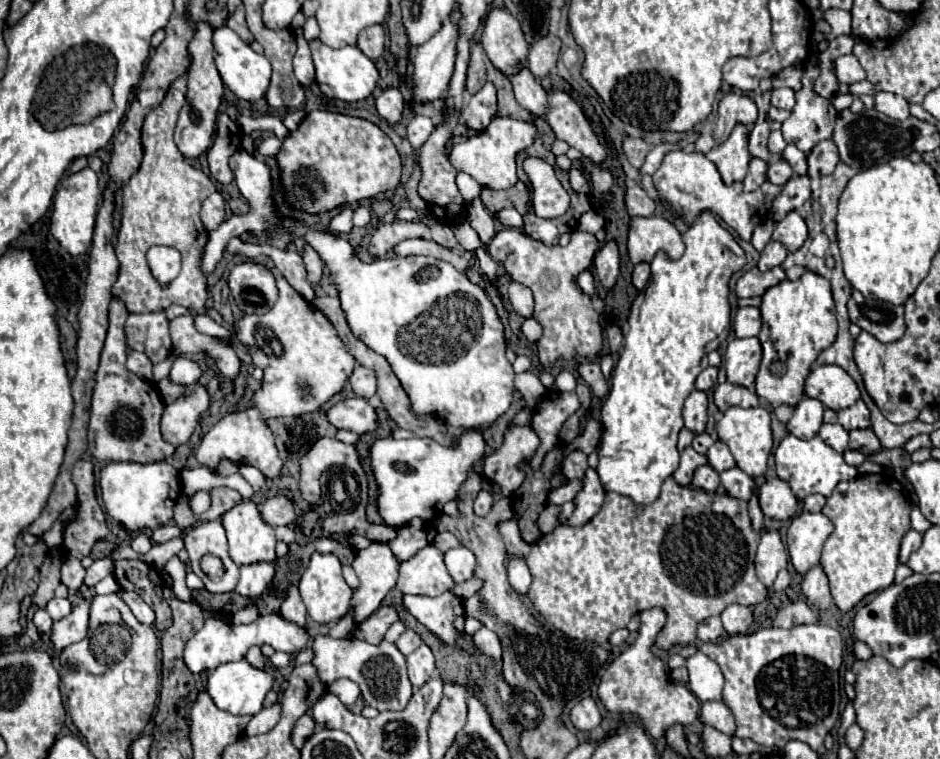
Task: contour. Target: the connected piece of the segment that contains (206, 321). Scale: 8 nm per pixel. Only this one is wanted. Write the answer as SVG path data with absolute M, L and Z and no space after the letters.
M195 316L195 326L201 334L209 334L209 336L215 336L215 338L221 338L221 340L227 340L231 336L229 330L215 324L209 316Z

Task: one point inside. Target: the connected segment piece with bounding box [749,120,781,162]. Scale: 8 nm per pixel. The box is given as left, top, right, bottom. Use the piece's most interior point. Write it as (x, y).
(758, 138)

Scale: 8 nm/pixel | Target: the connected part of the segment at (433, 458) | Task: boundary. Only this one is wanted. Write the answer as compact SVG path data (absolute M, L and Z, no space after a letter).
M465 432L461 436L461 446L447 448L431 438L395 440L389 436L375 440L369 454L379 486L379 514L387 526L399 528L415 516L429 522L443 514L443 504L457 498L457 490L467 478L467 470L475 460L485 456L485 440L477 432Z

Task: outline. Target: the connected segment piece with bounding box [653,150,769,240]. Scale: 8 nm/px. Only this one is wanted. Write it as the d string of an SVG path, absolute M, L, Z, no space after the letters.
M683 150L667 152L659 170L653 174L653 182L661 202L669 206L669 210L677 218L681 218L687 226L693 224L701 212L709 210L711 214L719 216L729 228L733 228L741 240L751 240L753 228L769 212L769 202L761 190L745 194L741 182L733 182L731 186L725 186L713 162L709 162L703 154L697 152L693 154L685 154Z

